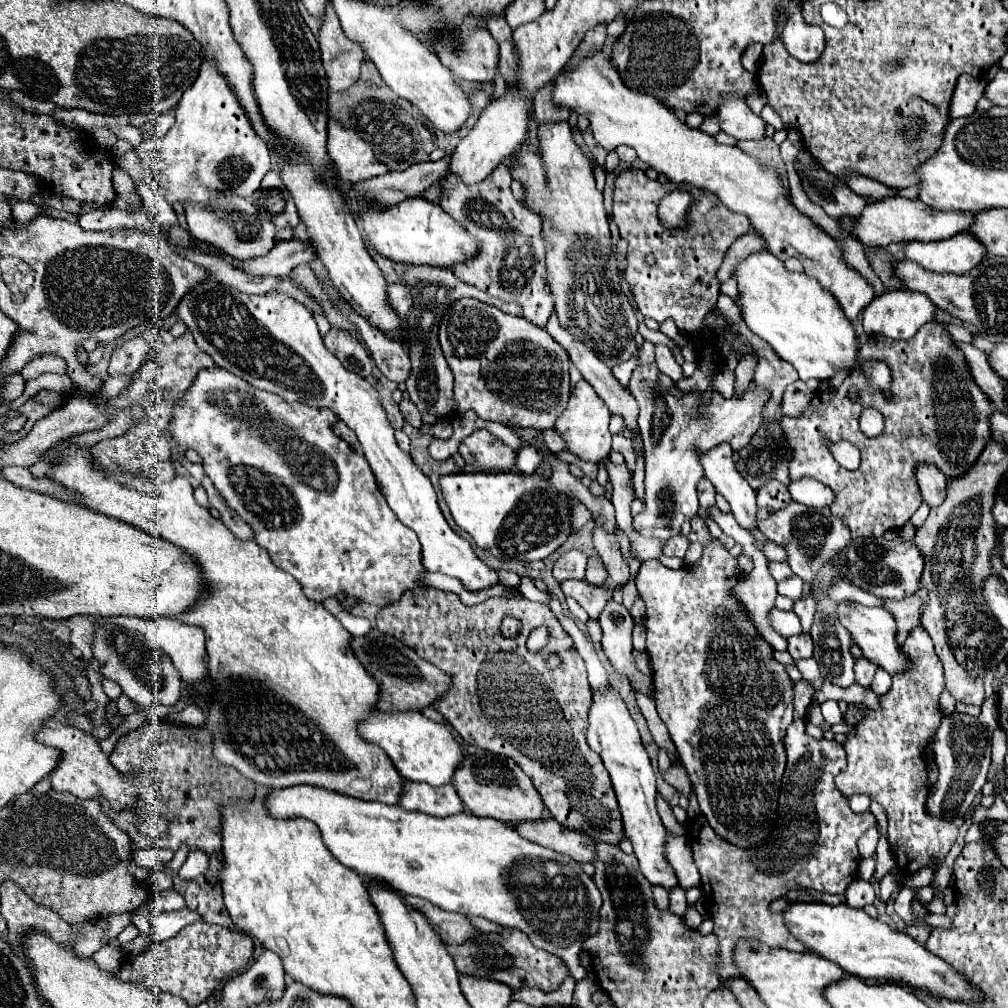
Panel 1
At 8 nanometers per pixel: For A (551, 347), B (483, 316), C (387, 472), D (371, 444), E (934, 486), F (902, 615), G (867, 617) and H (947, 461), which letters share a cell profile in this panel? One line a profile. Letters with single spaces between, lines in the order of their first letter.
A B
C D
E
F
G
H

